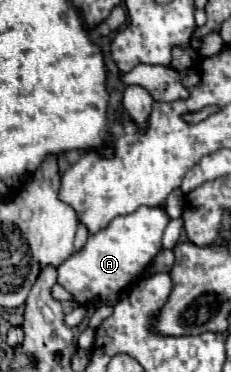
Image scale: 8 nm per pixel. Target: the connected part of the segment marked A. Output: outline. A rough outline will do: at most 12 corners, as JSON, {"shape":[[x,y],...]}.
{"shape":[[163,208],[117,216],[59,266],[79,304],[117,302],[161,250]]}

